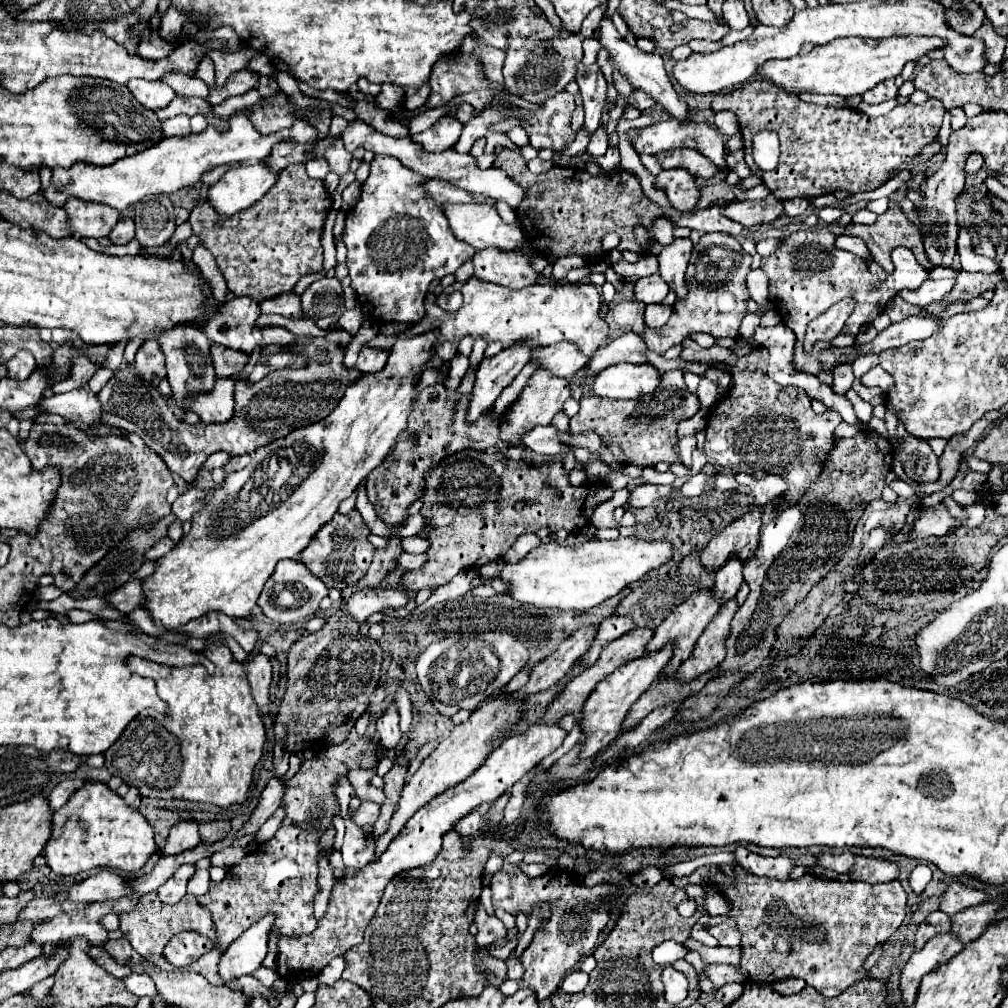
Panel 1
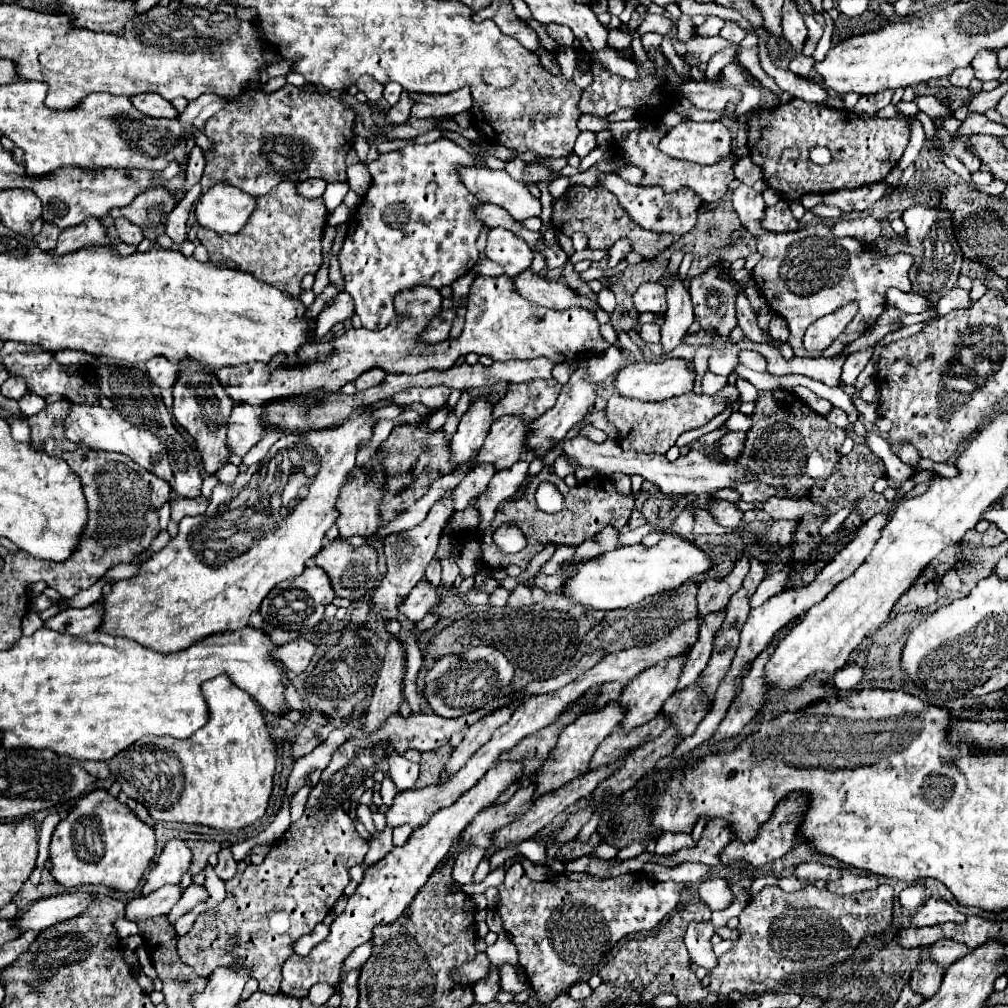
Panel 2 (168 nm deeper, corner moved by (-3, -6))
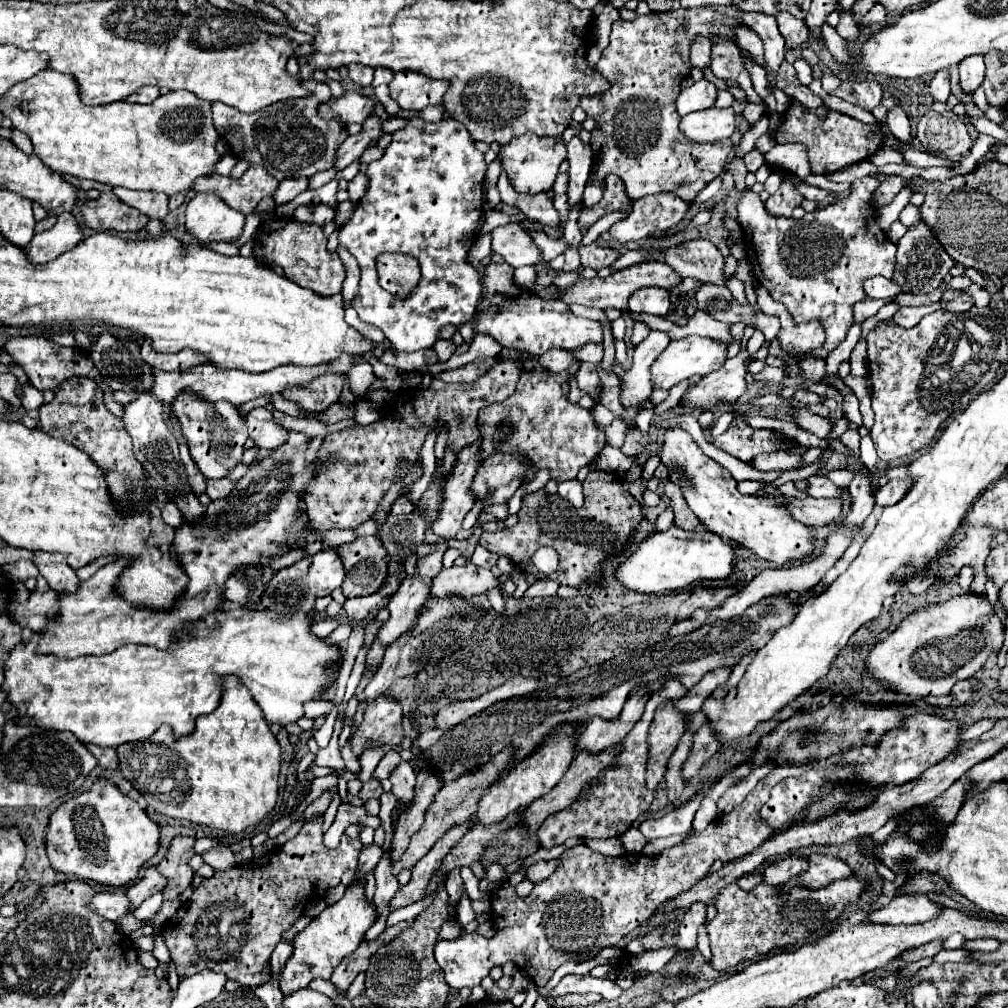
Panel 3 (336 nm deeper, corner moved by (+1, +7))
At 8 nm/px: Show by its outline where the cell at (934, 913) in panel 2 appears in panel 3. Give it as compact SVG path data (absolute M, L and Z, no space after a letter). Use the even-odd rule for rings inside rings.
M901 894L895 896L887 906L871 912L869 922L879 924L917 924L937 918L943 912L941 906L931 902L925 894Z

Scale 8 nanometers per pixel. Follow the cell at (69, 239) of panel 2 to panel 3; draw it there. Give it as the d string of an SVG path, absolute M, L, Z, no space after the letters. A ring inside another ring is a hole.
M61 214L61 218L57 218L57 224L51 230L33 236L33 240L29 242L27 254L33 262L45 264L55 260L63 252L71 250L73 246L77 246L77 242L81 240L83 240L83 230L77 224L75 216Z

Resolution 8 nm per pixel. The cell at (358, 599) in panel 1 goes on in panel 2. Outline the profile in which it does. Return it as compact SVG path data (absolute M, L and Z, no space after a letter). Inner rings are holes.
M421 579L411 595L403 601L403 605L399 607L403 615L407 615L411 621L421 621L427 613L431 613L437 605L441 603L441 597L437 593L437 589L427 581L427 579Z

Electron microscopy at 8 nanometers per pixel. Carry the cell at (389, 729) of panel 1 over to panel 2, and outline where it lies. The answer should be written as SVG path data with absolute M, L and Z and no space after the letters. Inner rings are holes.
M391 753L389 755L389 777L395 783L397 793L403 793L407 789L413 789L419 777L419 765L407 761L403 755Z

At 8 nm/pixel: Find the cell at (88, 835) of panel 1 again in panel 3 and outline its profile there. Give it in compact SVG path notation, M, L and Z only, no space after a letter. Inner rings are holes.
M99 778L91 790L73 796L63 802L49 818L47 826L47 856L57 872L67 876L79 876L83 880L93 880L107 886L127 886L137 880L139 868L157 852L159 846L159 826L145 814L143 808L129 796L121 794L119 788L105 778Z

